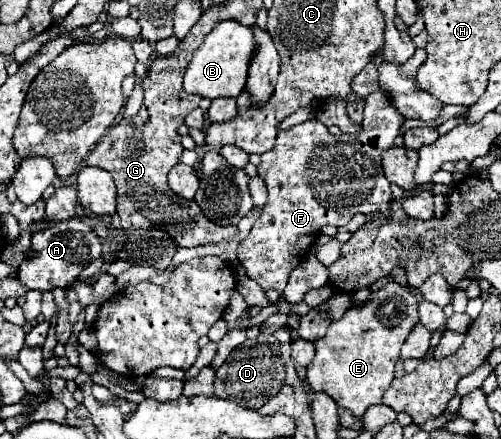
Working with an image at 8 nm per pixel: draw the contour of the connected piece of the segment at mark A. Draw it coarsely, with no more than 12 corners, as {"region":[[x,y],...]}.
{"region":[[78,217],[32,235],[28,289],[68,289],[102,243]]}

